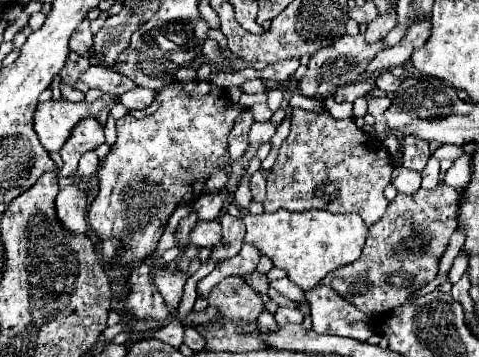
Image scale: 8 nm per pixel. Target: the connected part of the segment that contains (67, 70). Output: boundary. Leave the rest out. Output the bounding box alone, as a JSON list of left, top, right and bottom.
[61,51,89,83]

